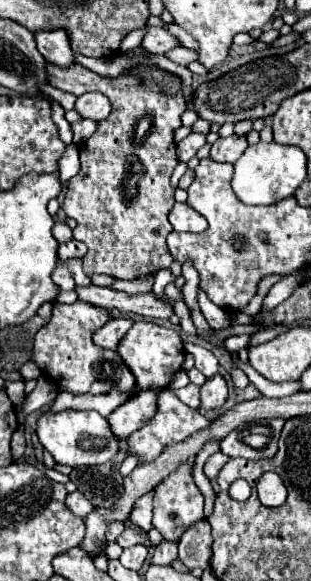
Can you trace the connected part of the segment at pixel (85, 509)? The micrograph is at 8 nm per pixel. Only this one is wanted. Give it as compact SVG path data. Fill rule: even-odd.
M74 491L74 493L68 495L66 507L68 507L74 515L78 515L78 517L82 517L82 519L94 511L94 505L92 505L80 491Z

